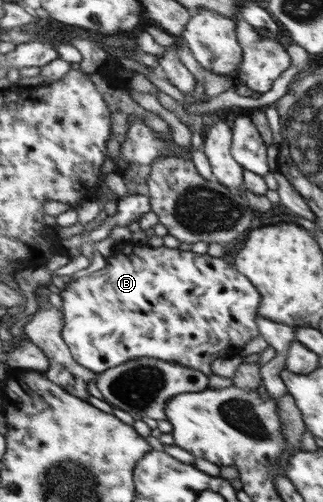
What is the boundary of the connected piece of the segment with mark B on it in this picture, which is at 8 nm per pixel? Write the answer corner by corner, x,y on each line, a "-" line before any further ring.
137,245
131,254
115,252
104,268
70,280
60,294
65,315
63,338
74,359
95,374
140,357
154,357
211,376
212,361
240,356
244,345
261,335
258,317
263,297
248,276
220,257
192,250

